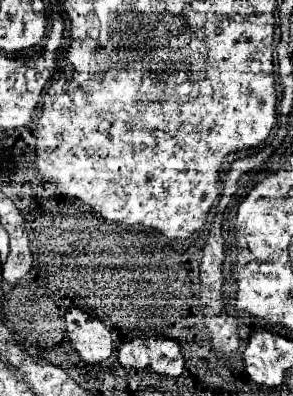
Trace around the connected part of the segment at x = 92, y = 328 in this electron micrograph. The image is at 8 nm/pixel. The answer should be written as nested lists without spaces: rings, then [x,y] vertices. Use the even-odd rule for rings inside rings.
[[[87,316],[85,322],[87,322],[85,328],[79,328],[79,320],[75,320],[75,326],[67,324],[69,338],[73,340],[73,348],[89,364],[107,360],[113,352],[113,342],[111,342],[109,330],[97,318]]]

